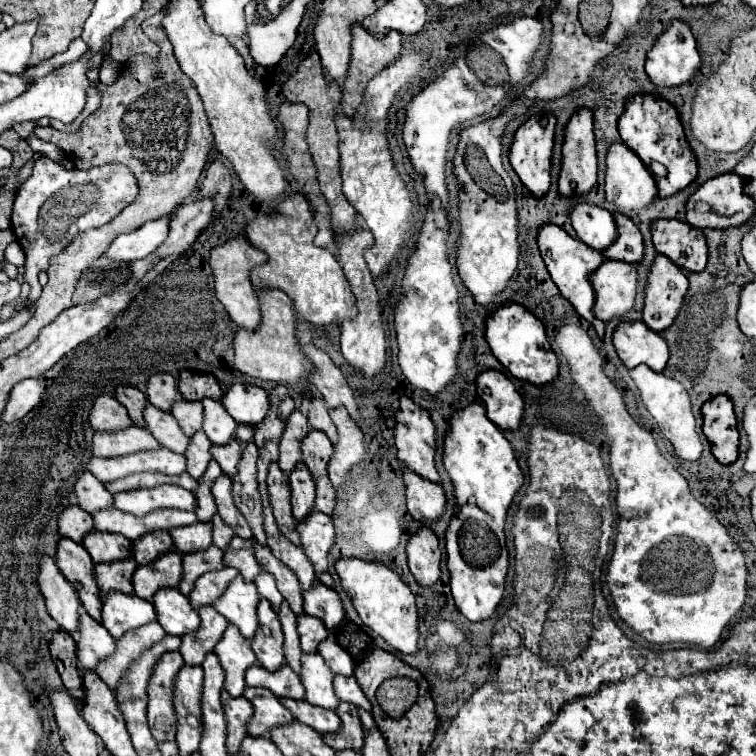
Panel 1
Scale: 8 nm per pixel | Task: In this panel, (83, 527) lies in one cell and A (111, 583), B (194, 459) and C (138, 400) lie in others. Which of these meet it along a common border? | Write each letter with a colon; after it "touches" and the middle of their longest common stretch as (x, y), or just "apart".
A: apart
B: apart
C: apart

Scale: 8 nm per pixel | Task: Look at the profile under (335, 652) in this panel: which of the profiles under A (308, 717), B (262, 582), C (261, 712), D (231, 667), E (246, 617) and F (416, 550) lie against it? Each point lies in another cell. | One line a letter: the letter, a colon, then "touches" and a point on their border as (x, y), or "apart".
A: apart
B: apart
C: apart
D: apart
E: apart
F: apart

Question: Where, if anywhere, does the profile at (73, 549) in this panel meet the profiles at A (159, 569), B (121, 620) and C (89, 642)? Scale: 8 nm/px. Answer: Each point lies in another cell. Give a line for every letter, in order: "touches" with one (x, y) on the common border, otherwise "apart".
A: apart
B: touches (101, 609)
C: touches (90, 615)

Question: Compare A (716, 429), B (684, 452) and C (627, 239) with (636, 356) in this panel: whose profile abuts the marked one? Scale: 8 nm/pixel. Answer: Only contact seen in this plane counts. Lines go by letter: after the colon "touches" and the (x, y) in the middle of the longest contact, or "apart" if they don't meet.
A: apart
B: touches (648, 366)
C: apart

